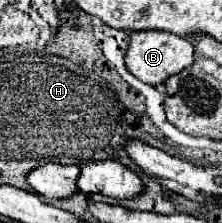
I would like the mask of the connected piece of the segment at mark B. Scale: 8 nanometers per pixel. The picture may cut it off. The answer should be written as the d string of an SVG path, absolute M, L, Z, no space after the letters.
M157 30L131 32L131 36L129 36L125 66L135 78L139 78L145 84L151 84L151 86L163 84L169 76L179 74L191 62L193 62L193 44L187 38L181 38L171 32L157 32Z

